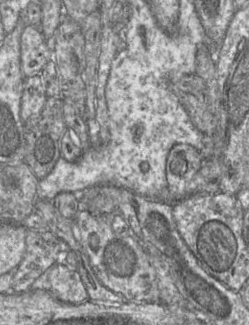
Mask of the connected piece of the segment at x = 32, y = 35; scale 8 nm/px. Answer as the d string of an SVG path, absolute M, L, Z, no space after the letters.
M26 25L20 38L21 69L25 78L40 73L53 52L39 27Z

